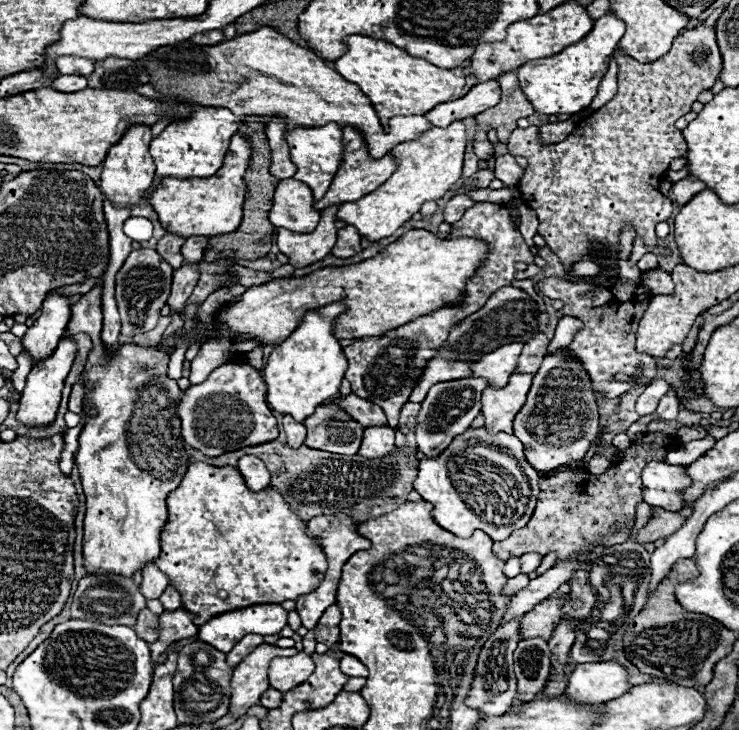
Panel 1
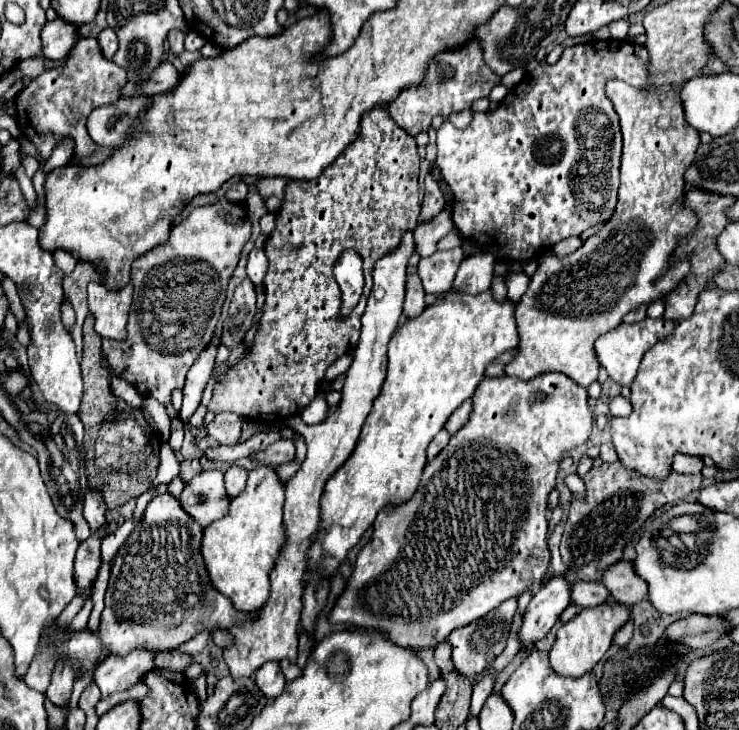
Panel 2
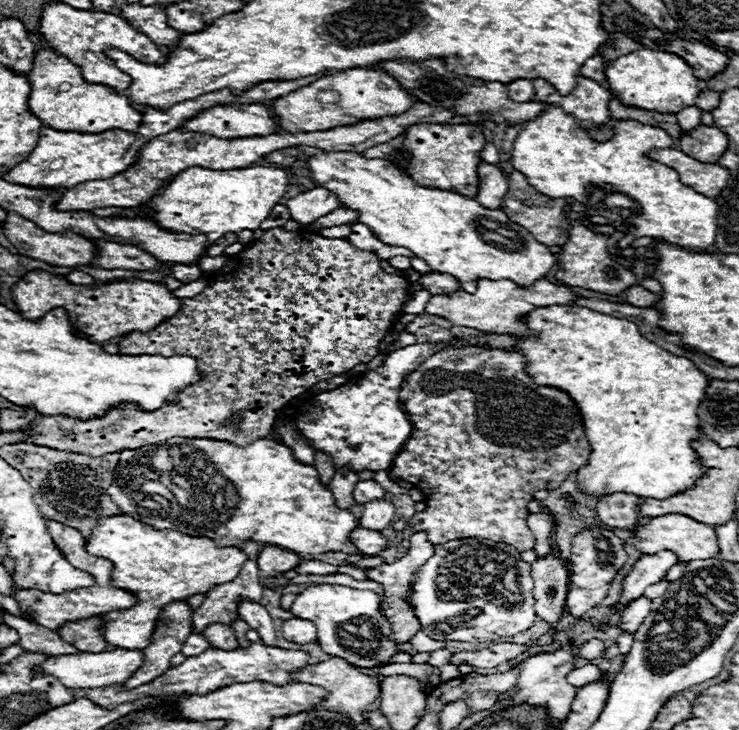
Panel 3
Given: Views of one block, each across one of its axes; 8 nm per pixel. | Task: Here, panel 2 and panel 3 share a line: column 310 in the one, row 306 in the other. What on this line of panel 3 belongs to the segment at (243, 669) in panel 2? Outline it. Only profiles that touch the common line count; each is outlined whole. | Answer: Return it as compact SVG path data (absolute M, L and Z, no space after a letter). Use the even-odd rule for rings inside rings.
M478 280L478 288L474 294L466 294L458 288L452 294L436 294L426 304L426 314L438 316L444 320L454 322L456 326L476 328L480 332L494 332L494 334L522 334L528 332L518 320L520 316L552 304L570 304L576 296L566 286L550 284L548 280L538 280L534 288L518 288L510 284L510 280Z

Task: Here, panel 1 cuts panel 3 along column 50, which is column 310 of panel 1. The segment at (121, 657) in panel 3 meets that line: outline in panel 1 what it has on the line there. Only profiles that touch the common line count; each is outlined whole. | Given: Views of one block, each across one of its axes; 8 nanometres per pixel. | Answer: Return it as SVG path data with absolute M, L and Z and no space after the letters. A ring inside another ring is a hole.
M298 652L294 656L272 660L268 678L270 678L272 688L280 692L288 692L296 688L298 684L304 684L304 680L308 680L312 672L314 672L312 658L306 652Z

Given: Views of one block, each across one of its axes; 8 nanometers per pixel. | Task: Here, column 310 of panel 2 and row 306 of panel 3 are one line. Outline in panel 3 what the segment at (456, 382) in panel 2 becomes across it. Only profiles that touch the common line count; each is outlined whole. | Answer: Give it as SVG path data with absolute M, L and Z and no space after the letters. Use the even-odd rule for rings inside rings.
M544 306L526 314L522 322L528 326L530 334L520 336L512 352L520 352L526 358L526 374L538 386L564 390L584 416L584 430L592 446L590 464L576 474L576 482L584 492L594 496L628 492L640 498L662 500L696 484L704 472L690 442L700 438L696 410L704 398L706 374L702 374L688 358L674 356L646 340L636 324L588 308Z

